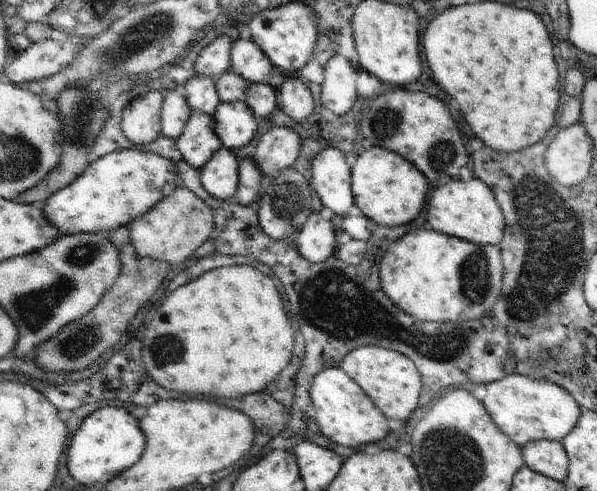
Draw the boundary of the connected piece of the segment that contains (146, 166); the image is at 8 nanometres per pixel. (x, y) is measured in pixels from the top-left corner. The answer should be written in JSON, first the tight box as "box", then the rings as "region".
{"box":[45,147,178,235],"region":[[[135,147],[115,151],[95,160],[69,186],[51,194],[45,200],[45,218],[61,230],[62,235],[74,233],[107,233],[128,226],[147,214],[161,198],[167,198],[178,188],[177,166],[155,152],[143,152]]]}

